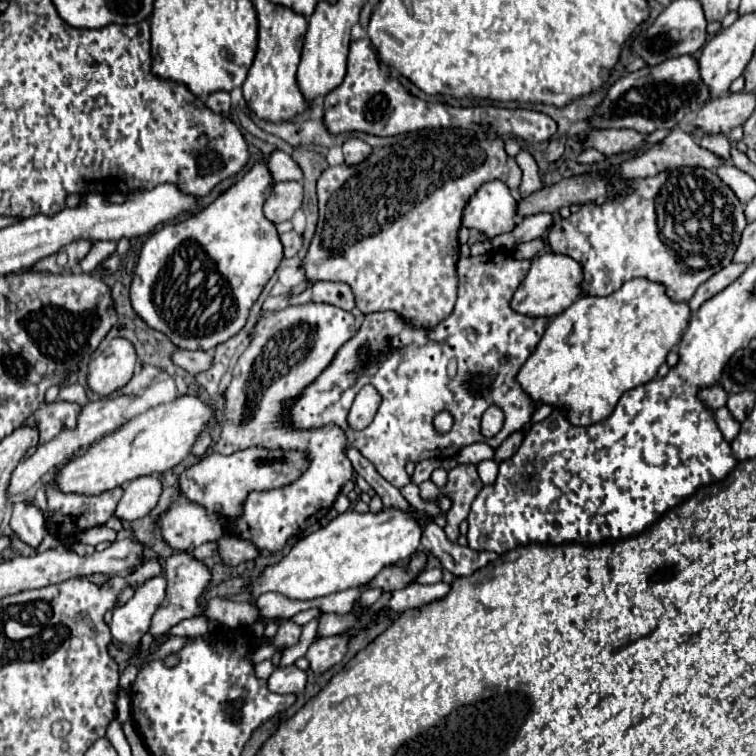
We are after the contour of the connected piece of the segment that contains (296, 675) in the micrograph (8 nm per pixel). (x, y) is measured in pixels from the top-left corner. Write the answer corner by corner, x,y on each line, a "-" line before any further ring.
295,665
277,667
269,677
269,689
273,693
301,693
307,683
307,673
297,669

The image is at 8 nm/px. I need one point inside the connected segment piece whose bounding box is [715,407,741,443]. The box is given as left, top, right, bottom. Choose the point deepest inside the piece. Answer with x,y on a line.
729,427

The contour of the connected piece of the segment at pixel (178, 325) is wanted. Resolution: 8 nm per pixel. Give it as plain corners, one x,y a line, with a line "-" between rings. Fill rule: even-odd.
259,161
239,183
229,187
209,207
187,217
185,221
163,225
143,243
131,283
131,305
151,329
165,333
179,349
209,351
237,335
247,323
251,305
257,301
263,287
273,277
279,261
283,259
279,233
275,225
263,215
263,203
271,189
273,179
267,163

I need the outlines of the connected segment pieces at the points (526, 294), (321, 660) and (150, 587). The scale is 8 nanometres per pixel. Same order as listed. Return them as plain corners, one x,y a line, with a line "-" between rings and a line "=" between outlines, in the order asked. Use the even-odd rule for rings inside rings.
553,251
541,253
541,255
537,255
533,259
527,277
523,279
523,283
515,291
511,307
517,313
531,315
531,317
553,317
553,315
559,315
571,303
575,303
575,299
583,293
581,281
583,281
583,269
581,269
579,261
571,259
569,255
561,255
561,253
553,253
=
333,635
327,639
319,639
313,641
305,653
305,657
311,663
311,671
321,675
327,669
331,669
335,663
339,663
343,659
343,655
347,653
347,643
349,643
349,635
=
153,577
135,589
133,597
113,611
111,635
117,643
133,647
149,631
151,617
165,599
167,579

